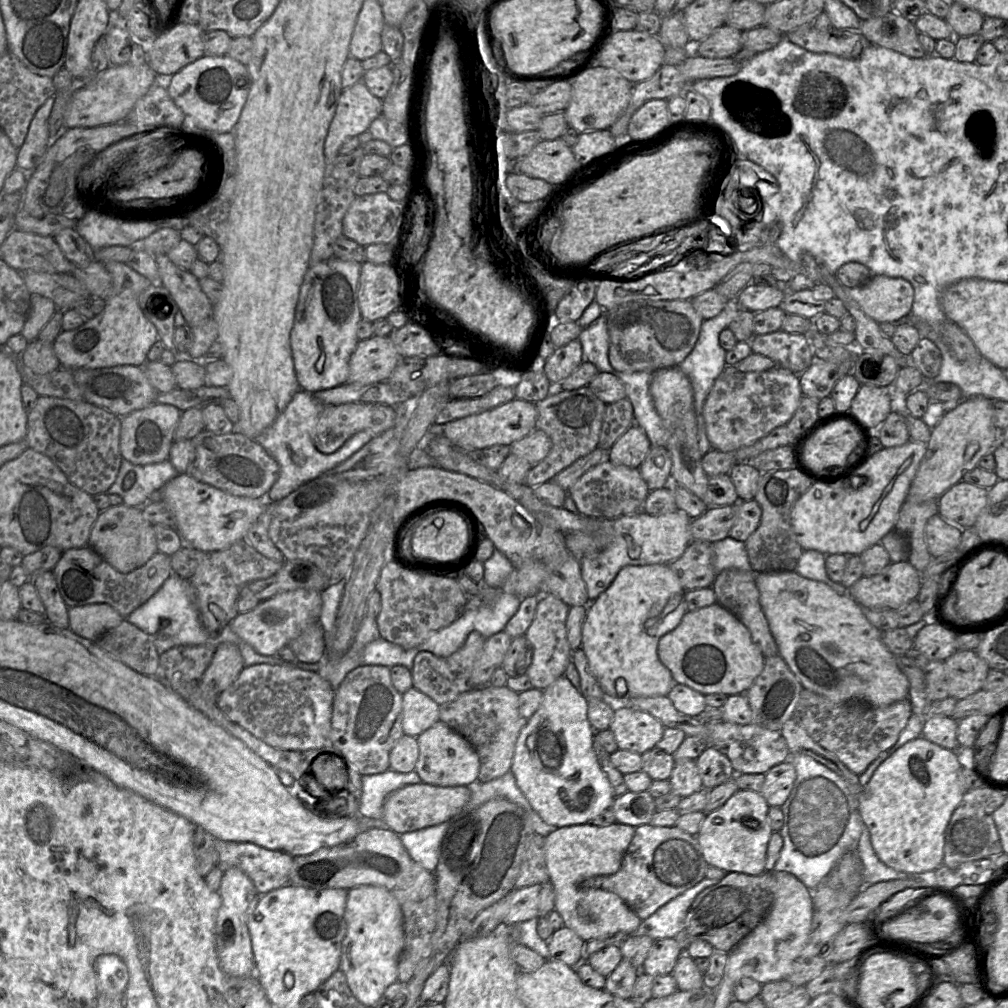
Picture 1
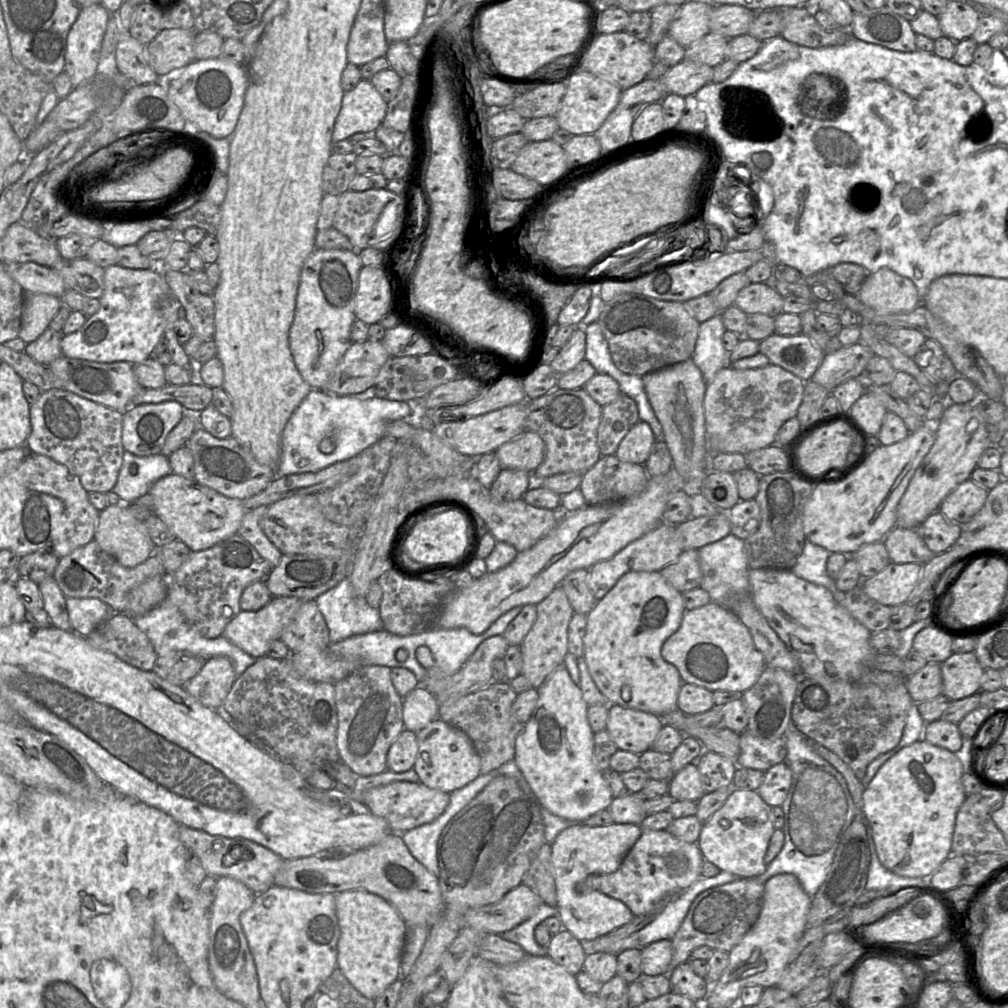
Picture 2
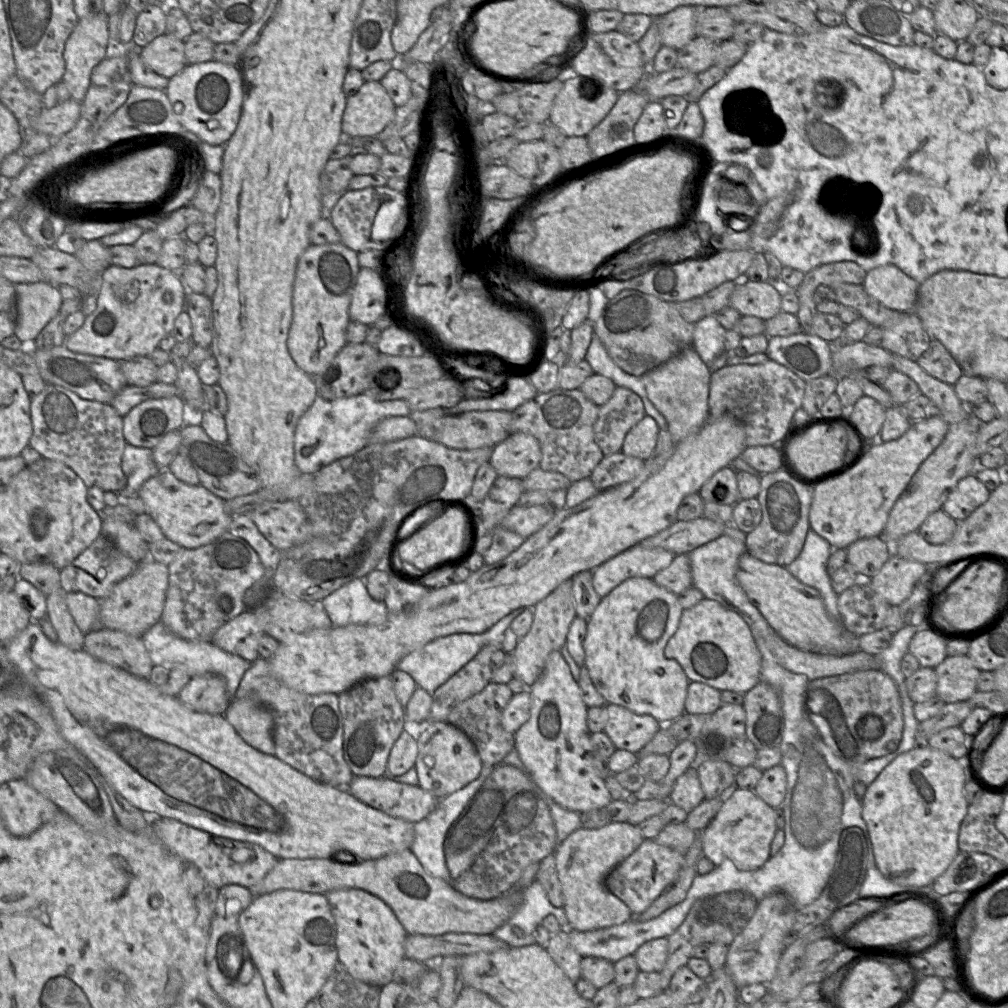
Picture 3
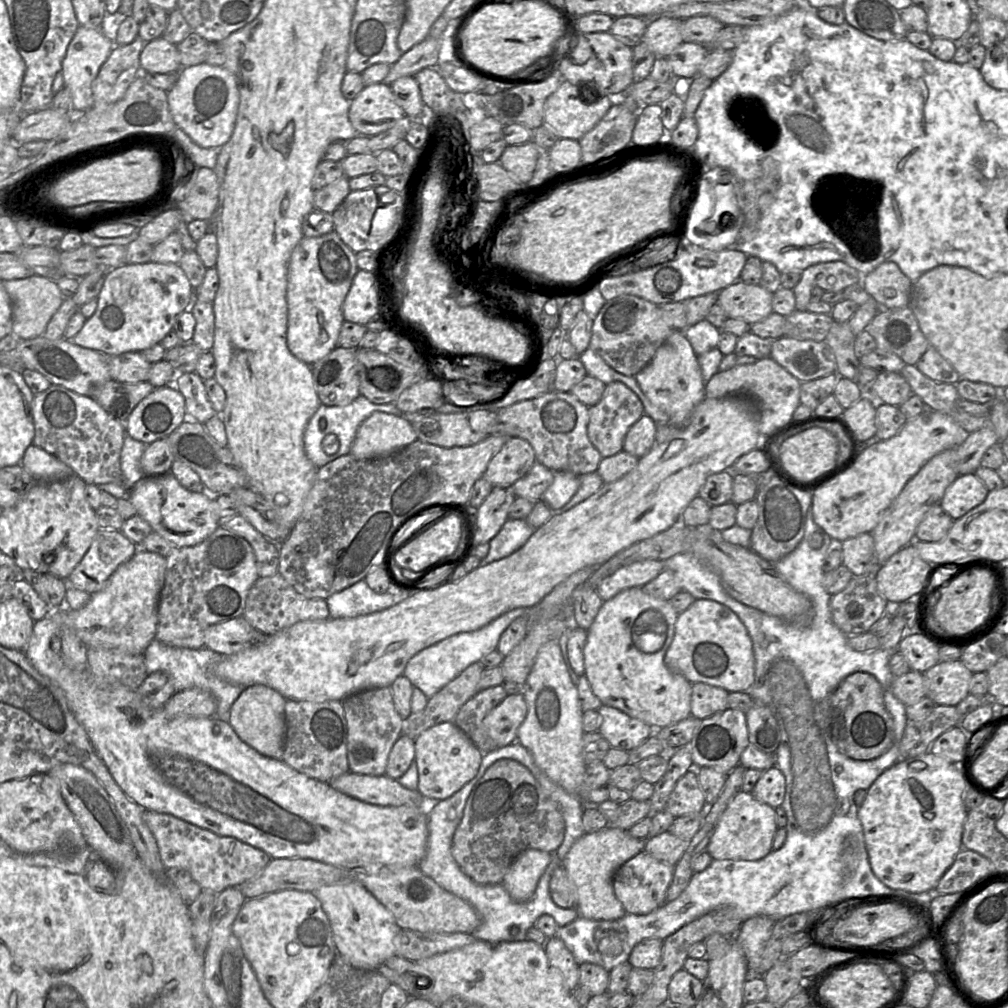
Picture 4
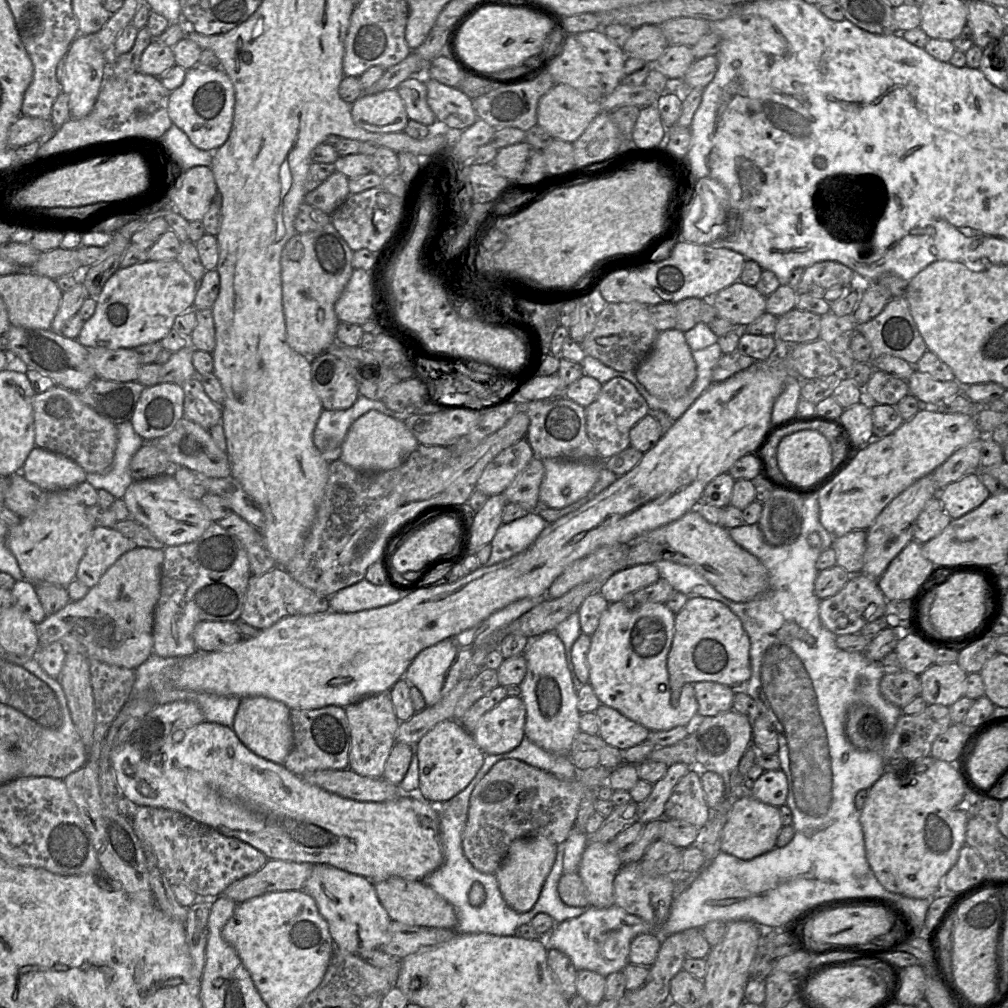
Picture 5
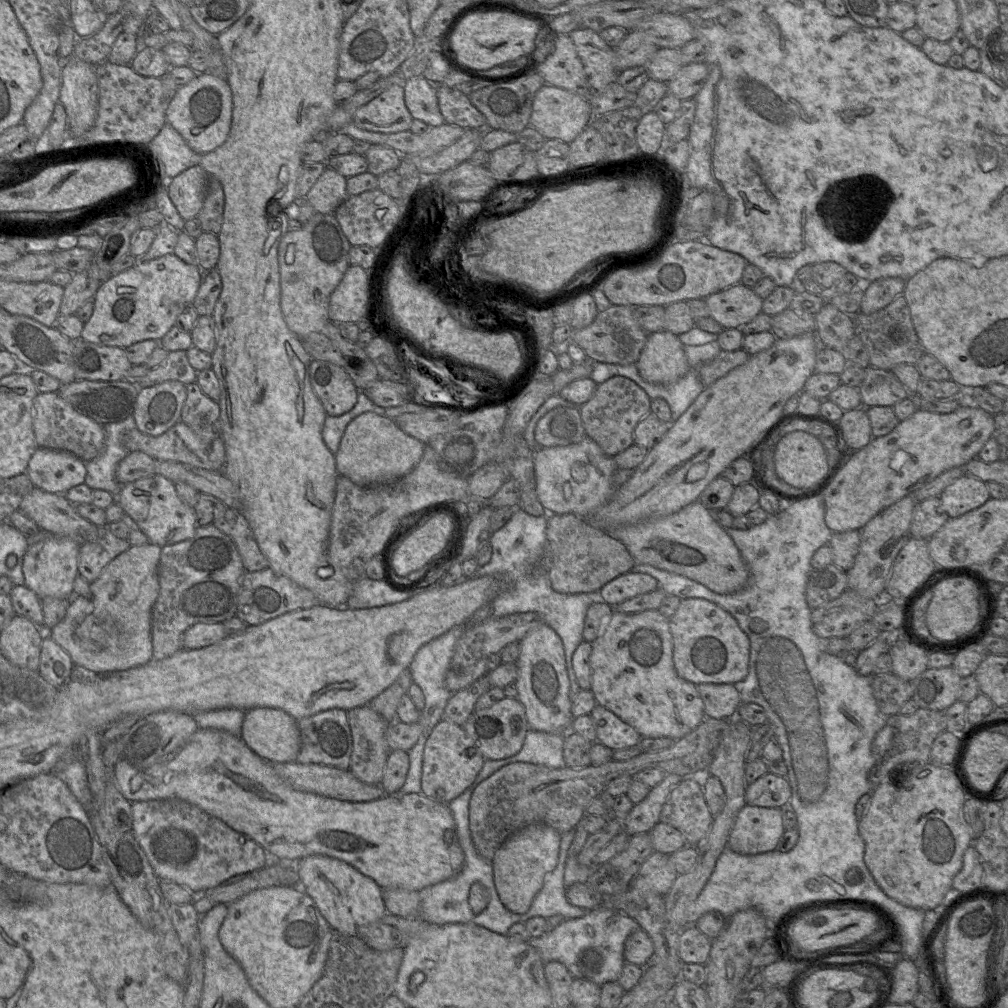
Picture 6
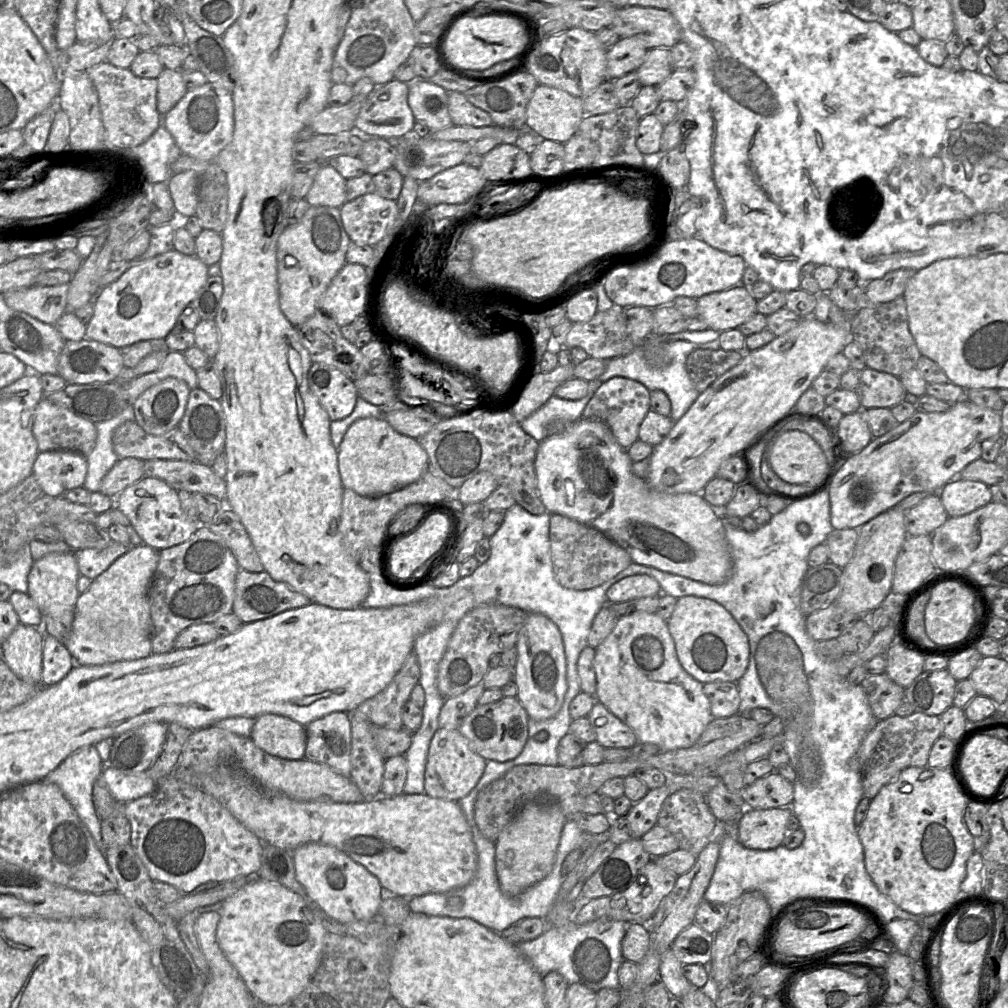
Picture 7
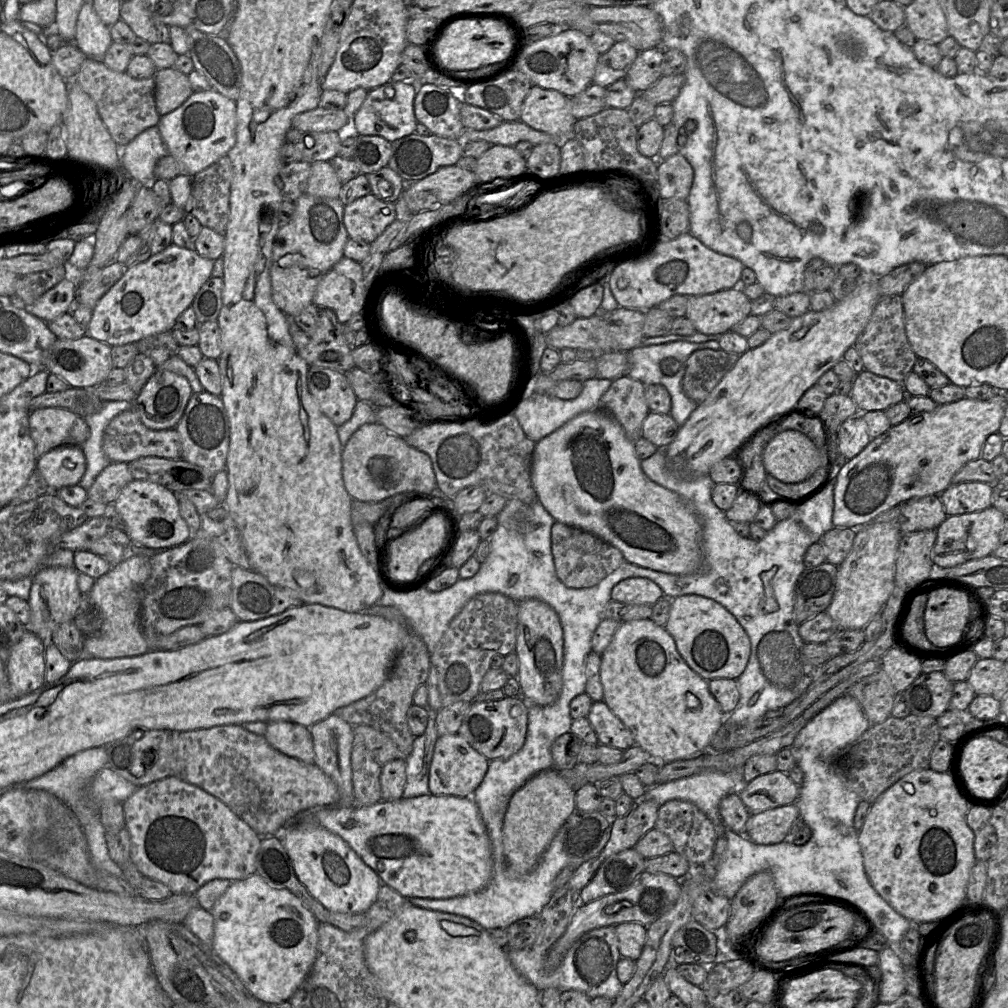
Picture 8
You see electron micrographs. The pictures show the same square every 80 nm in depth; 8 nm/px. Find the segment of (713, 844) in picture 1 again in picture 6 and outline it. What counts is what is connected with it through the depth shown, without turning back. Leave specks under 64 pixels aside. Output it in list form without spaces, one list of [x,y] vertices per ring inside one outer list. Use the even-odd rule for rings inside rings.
[[[746,804],[738,813],[727,846],[743,855],[773,851],[785,832],[780,808]]]

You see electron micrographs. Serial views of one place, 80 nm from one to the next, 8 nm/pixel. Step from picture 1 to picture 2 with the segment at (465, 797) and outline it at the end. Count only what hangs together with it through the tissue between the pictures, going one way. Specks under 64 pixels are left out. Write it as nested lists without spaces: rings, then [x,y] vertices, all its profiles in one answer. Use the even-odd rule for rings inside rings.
[[[392,782],[370,788],[364,792],[362,800],[372,814],[388,823],[391,833],[399,834],[434,821],[445,811],[449,801],[450,793],[428,788],[420,782]]]

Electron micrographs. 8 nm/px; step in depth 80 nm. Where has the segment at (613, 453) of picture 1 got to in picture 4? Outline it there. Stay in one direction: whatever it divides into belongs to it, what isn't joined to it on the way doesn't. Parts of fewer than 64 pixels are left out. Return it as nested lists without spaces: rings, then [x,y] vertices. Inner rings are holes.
[[[643,414],[627,431],[623,441],[623,451],[641,458],[655,444],[657,425],[648,415]]]

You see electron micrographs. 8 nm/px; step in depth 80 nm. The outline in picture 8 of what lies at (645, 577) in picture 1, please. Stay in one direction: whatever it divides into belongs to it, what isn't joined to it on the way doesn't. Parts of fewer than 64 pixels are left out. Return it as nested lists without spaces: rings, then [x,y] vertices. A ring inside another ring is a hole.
[[[651,619],[633,620],[623,622],[616,630],[610,644],[601,654],[600,678],[603,686],[603,701],[610,710],[623,722],[623,724],[632,732],[635,742],[638,746],[648,752],[652,760],[656,763],[668,764],[677,760],[687,760],[699,757],[706,752],[713,737],[720,729],[726,716],[709,690],[709,683],[695,671],[693,671],[679,654],[673,637],[668,633],[665,627],[658,626]]]

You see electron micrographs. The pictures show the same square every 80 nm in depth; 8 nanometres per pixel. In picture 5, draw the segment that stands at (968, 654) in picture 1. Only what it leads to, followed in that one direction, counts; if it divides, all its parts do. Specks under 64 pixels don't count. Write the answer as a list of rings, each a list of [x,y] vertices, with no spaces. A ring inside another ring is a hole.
[[[957,662],[934,663],[919,675],[920,696],[928,705],[950,707],[964,697],[967,675]]]

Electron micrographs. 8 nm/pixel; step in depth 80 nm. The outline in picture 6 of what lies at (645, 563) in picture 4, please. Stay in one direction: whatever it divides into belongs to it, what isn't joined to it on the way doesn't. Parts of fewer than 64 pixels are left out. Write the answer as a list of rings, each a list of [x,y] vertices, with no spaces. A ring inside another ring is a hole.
[[[629,571],[606,583],[599,592],[604,602],[616,607],[625,600],[655,591],[658,588],[658,581],[651,575]]]

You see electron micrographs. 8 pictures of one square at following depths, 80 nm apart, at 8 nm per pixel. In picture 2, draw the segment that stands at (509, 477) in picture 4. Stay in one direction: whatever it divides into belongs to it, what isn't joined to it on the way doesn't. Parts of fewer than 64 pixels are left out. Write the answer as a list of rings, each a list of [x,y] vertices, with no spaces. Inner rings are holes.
[[[525,430],[518,437],[501,445],[496,451],[501,469],[533,473],[545,457],[545,443],[533,431]]]

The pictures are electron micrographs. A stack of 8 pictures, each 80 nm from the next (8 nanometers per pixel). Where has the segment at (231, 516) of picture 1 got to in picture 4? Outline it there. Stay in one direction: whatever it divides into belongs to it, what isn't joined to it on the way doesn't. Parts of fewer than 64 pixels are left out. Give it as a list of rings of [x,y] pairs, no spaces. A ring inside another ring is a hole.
[[[174,475],[143,476],[128,491],[126,497],[139,515],[156,532],[174,547],[194,546],[211,535],[221,525],[213,496],[207,491],[192,492],[184,488]]]

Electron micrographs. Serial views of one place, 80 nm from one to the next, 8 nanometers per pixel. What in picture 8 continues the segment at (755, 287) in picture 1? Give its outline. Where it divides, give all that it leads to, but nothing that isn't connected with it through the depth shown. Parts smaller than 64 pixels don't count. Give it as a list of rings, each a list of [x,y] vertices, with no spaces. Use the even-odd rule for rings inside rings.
[[[741,287],[721,290],[712,294],[689,296],[685,317],[694,325],[697,332],[710,335],[722,335],[751,314],[752,301]]]

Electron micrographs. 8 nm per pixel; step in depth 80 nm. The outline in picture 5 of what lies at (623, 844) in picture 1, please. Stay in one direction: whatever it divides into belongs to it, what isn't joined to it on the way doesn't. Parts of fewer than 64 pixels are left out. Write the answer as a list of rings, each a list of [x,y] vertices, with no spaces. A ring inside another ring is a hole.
[[[612,842],[587,844],[577,873],[589,892],[589,907],[615,905],[613,881],[622,867],[620,852]]]

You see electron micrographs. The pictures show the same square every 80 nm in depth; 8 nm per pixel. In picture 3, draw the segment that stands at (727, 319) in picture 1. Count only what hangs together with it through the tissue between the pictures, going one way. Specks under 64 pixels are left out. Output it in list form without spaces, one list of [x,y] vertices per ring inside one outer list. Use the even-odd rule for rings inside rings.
[[[708,315],[695,323],[692,347],[710,368],[715,358],[724,352],[726,330],[715,315]]]

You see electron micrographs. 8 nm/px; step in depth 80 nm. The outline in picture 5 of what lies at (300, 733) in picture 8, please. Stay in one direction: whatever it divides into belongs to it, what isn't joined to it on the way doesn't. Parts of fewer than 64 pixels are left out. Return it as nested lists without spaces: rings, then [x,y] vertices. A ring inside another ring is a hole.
[[[265,696],[240,699],[232,726],[239,740],[256,755],[273,763],[284,765],[293,747],[290,709],[284,703]]]

